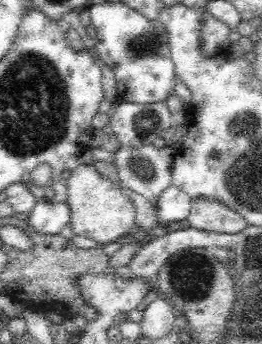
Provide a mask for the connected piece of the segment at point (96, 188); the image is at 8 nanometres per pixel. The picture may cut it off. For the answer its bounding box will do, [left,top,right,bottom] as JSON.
[67,163,136,246]

